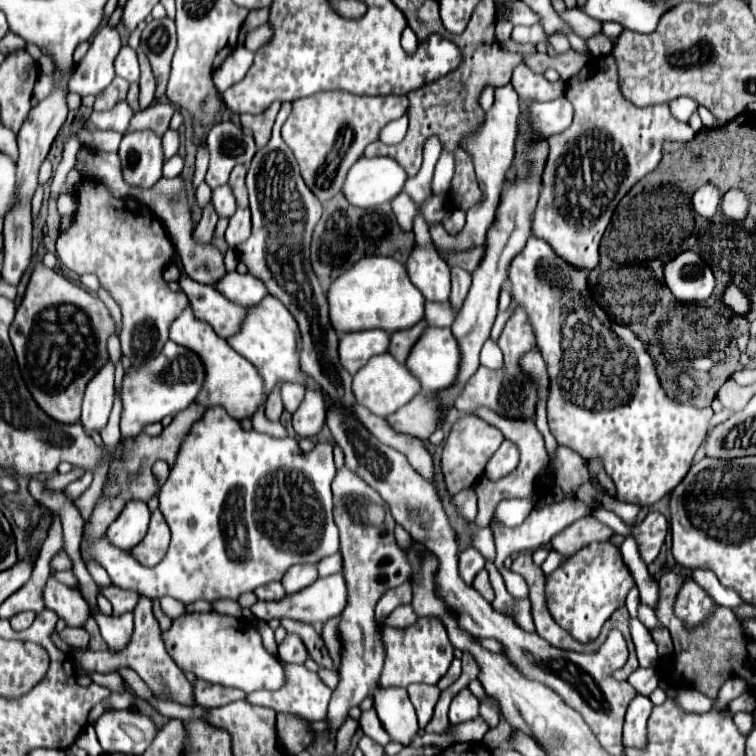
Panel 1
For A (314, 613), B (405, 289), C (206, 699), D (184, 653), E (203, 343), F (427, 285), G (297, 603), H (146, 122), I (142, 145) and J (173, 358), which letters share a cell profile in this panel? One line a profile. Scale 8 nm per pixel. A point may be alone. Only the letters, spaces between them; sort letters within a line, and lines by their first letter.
A G
B
C
D
E
F
H
I
J

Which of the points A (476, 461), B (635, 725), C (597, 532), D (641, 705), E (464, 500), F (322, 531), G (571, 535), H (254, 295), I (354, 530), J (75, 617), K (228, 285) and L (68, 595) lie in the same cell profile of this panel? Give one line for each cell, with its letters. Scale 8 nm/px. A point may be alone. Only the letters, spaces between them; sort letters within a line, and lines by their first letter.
A
B D
C G
E
F
H K
I
J L

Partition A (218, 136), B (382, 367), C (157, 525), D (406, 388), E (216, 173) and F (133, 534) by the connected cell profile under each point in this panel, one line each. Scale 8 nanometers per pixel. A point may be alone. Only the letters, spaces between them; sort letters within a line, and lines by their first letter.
A E
B D
C
F

